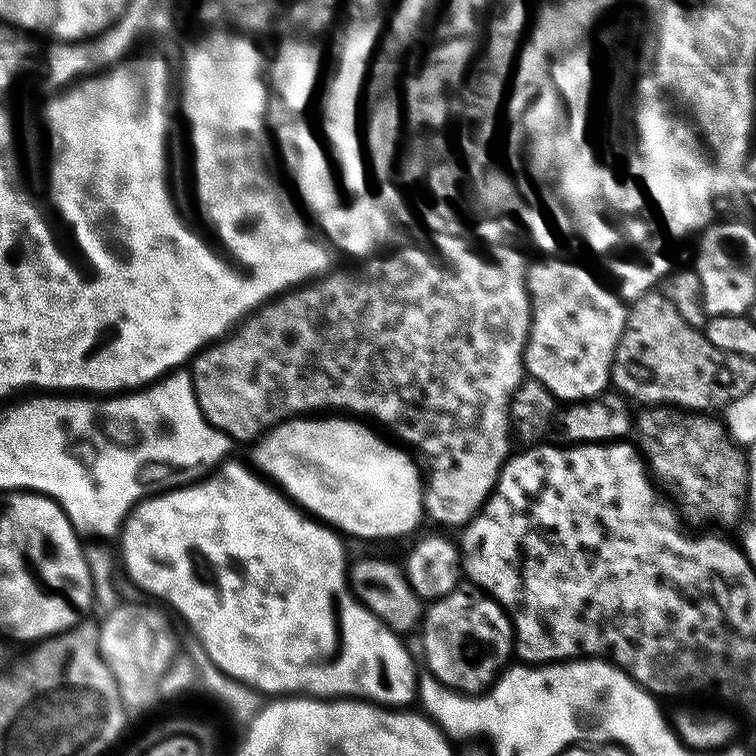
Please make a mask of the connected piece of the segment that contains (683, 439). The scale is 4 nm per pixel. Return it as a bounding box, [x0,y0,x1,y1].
[634,406,748,524]

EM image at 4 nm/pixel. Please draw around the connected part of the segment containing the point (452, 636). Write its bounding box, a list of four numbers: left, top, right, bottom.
[422,590,514,690]

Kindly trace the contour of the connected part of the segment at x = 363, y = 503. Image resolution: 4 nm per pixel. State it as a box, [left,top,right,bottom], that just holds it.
[250,414,424,540]

